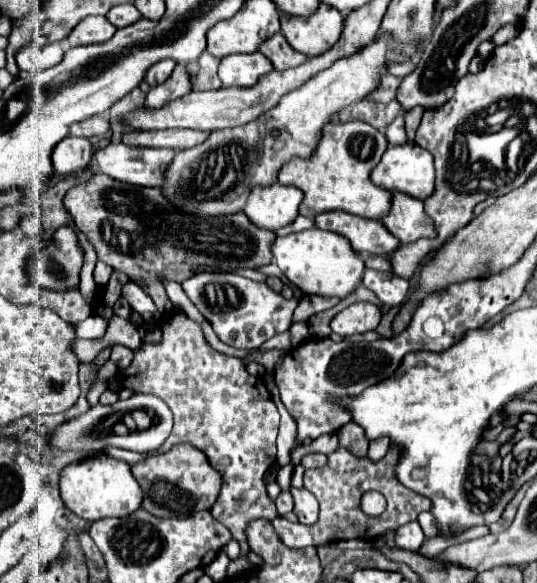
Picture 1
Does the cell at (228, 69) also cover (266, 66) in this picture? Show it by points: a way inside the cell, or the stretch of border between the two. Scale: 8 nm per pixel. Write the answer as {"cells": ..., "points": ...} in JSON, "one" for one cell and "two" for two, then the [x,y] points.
{"cells":"one","points":[[243,66],[259,69]]}

